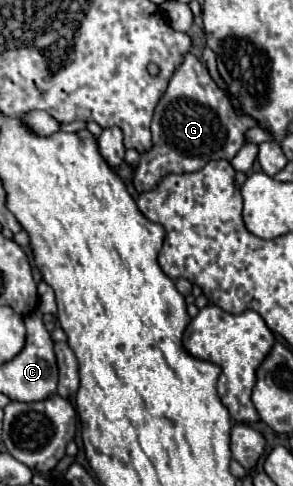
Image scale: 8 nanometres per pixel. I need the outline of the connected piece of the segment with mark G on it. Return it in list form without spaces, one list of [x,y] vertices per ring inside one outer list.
[[[189,53],[155,107],[151,123],[153,149],[141,155],[135,169],[133,185],[137,193],[155,189],[157,183],[169,173],[193,173],[203,169],[213,159],[231,161],[245,145],[245,131],[249,127],[255,127],[255,121],[247,119],[247,115],[235,113],[229,97],[211,79],[207,67]]]

